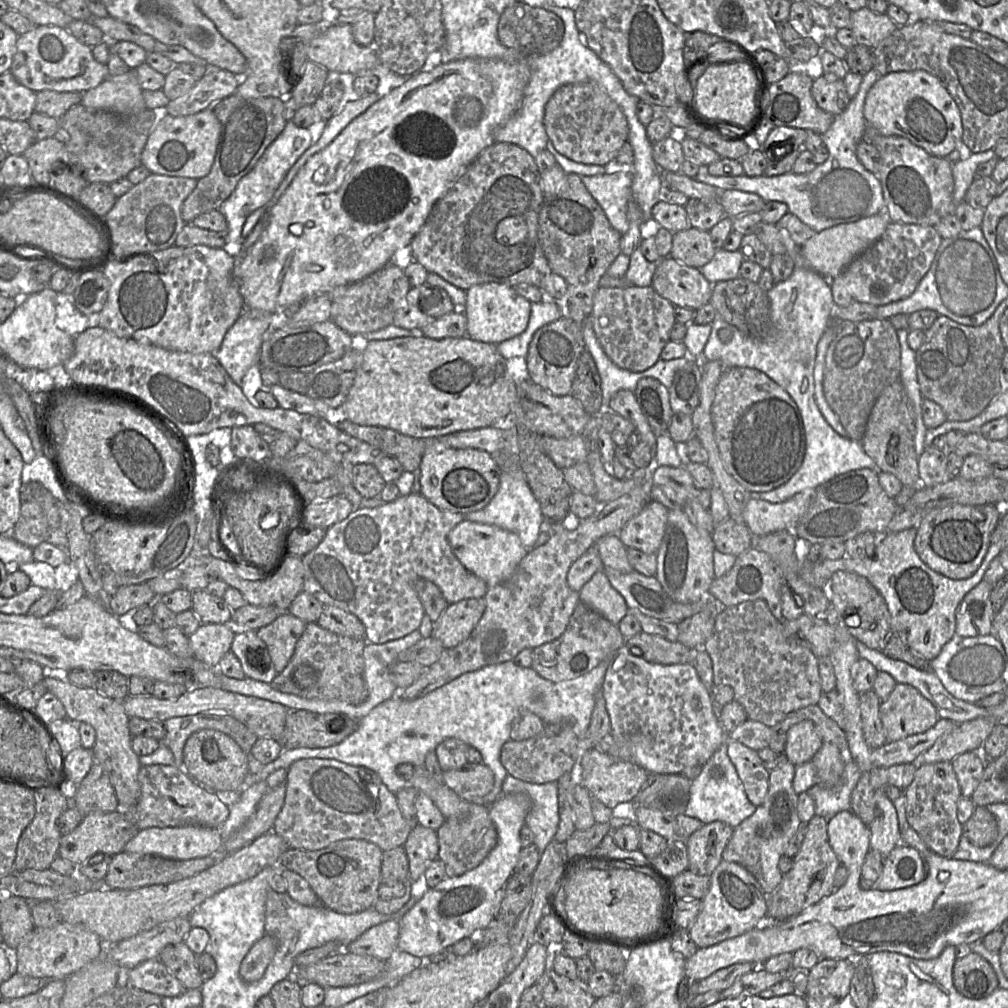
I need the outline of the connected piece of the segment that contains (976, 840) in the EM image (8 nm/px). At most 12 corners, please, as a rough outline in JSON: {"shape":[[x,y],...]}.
{"shape":[[985,806],[962,827],[970,843],[991,845],[998,834],[996,817]]}

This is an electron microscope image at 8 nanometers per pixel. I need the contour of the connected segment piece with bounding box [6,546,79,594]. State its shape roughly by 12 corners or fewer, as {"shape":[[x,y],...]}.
{"shape":[[68,546],[66,560],[57,567],[38,561],[6,564],[20,570],[31,585],[64,593],[79,580]]}

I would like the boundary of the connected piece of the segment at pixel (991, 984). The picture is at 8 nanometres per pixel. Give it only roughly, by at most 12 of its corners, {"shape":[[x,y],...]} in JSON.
{"shape":[[975,952],[956,958],[956,990],[985,998],[999,985],[991,964]]}

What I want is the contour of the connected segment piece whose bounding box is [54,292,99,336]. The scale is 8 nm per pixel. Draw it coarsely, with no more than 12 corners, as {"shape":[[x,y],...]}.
{"shape":[[70,294],[55,296],[55,326],[76,336],[98,326],[98,314],[82,315]]}

